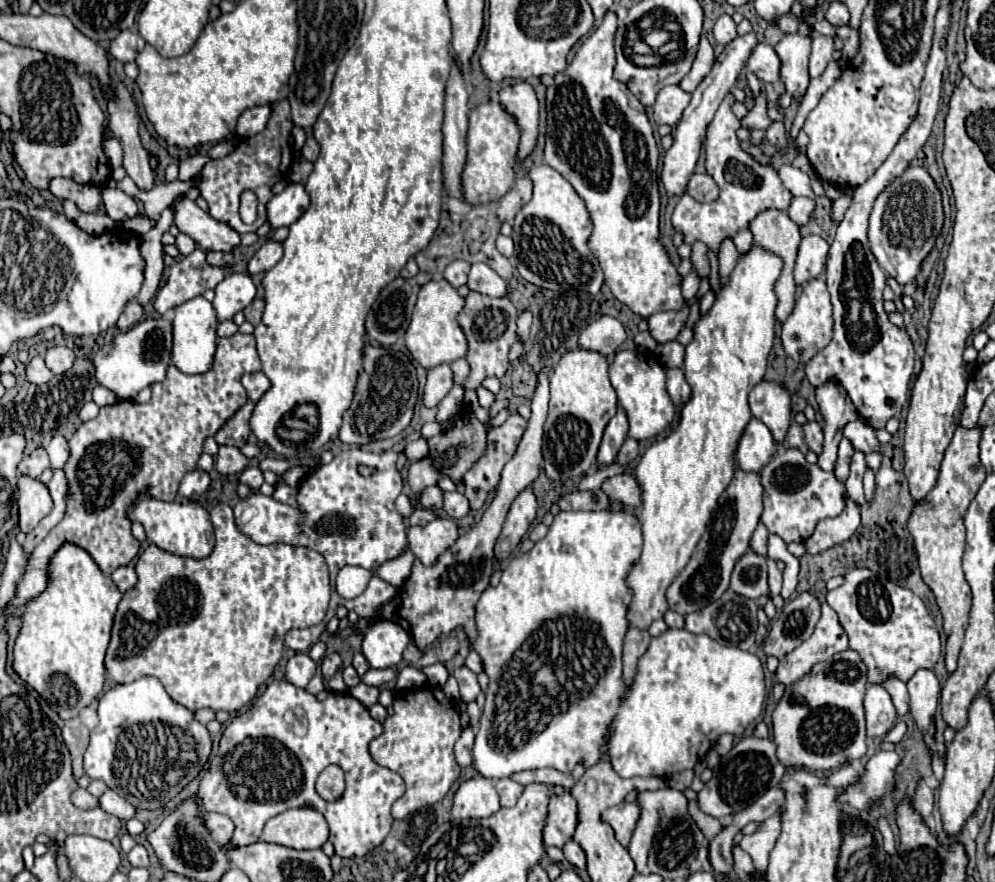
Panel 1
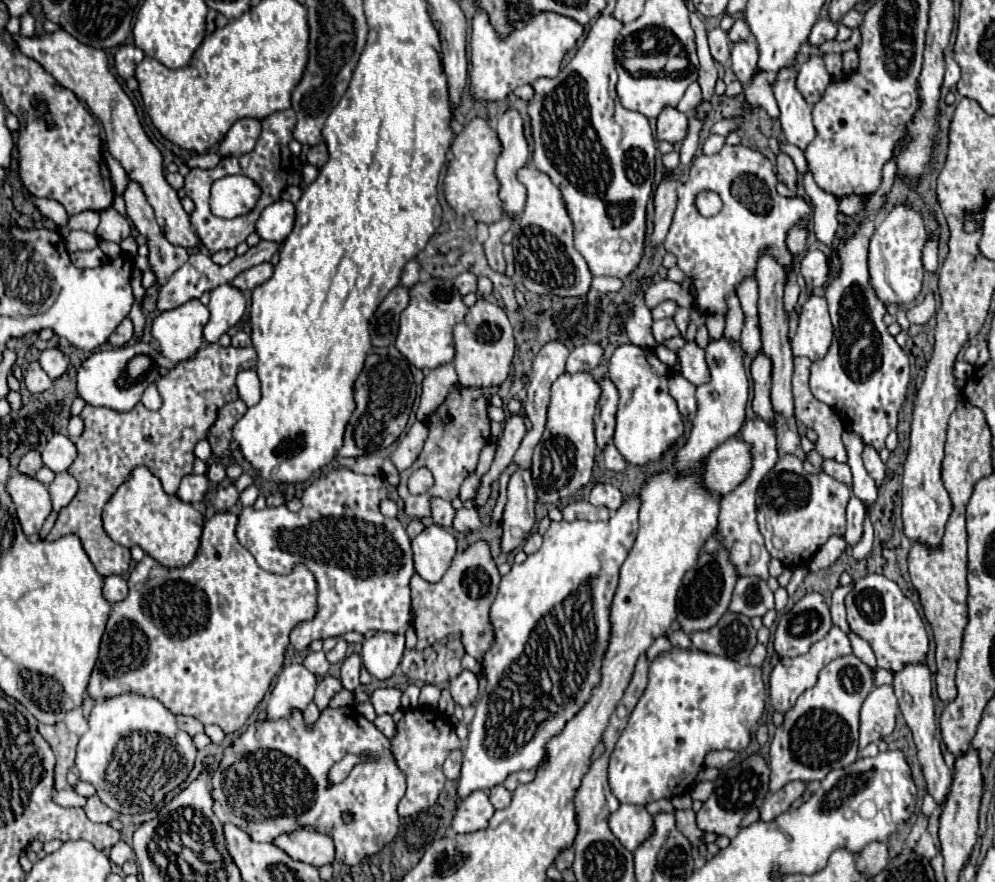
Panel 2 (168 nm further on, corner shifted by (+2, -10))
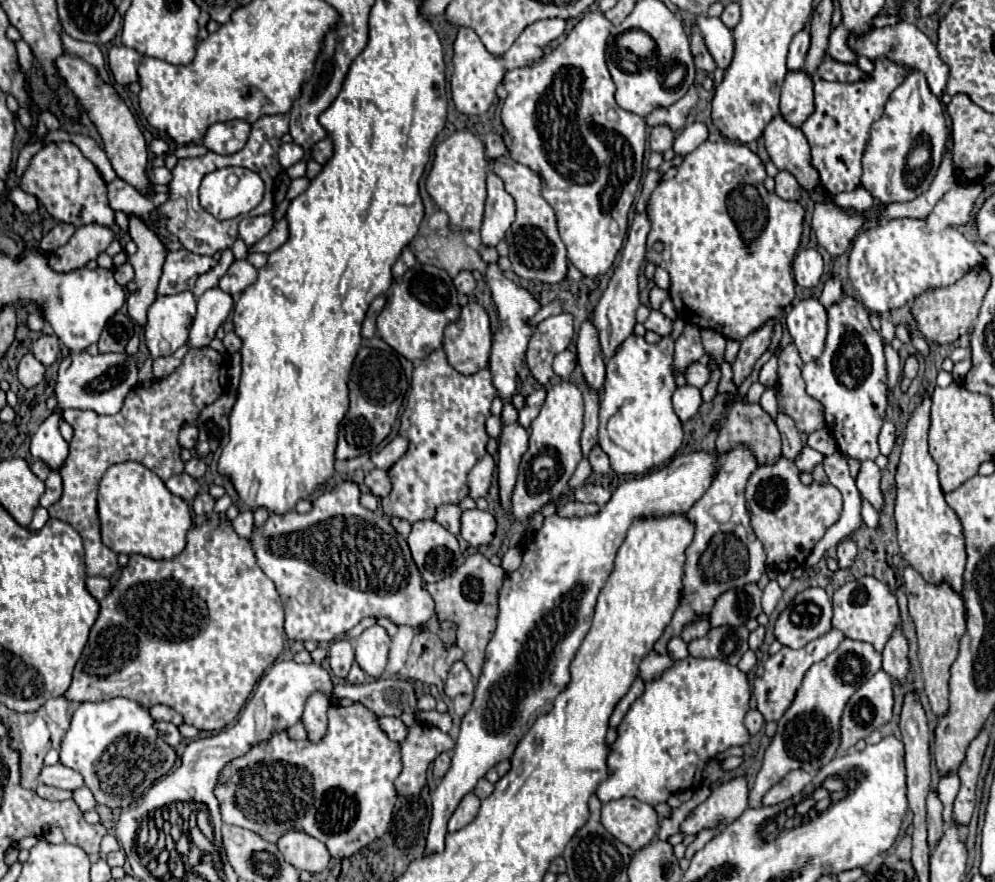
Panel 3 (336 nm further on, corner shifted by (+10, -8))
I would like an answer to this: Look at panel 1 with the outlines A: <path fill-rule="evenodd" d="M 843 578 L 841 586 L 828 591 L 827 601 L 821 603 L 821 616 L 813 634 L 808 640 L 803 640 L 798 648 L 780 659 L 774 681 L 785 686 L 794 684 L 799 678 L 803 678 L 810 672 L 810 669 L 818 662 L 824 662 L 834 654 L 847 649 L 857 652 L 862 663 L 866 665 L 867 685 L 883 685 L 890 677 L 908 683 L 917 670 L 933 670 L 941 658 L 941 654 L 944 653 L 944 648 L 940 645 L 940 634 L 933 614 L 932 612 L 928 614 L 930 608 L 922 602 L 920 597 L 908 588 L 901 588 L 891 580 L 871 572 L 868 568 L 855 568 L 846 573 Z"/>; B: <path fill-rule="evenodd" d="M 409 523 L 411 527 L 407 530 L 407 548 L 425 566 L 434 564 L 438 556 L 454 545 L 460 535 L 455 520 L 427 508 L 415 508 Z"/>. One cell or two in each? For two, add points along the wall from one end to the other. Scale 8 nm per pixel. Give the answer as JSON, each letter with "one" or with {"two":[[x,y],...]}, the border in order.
{"A":{"two":[[827,601],[826,603],[837,615],[839,624],[847,636],[848,648]]},"B":{"two":[[440,516],[424,525],[416,524],[411,526]]}}

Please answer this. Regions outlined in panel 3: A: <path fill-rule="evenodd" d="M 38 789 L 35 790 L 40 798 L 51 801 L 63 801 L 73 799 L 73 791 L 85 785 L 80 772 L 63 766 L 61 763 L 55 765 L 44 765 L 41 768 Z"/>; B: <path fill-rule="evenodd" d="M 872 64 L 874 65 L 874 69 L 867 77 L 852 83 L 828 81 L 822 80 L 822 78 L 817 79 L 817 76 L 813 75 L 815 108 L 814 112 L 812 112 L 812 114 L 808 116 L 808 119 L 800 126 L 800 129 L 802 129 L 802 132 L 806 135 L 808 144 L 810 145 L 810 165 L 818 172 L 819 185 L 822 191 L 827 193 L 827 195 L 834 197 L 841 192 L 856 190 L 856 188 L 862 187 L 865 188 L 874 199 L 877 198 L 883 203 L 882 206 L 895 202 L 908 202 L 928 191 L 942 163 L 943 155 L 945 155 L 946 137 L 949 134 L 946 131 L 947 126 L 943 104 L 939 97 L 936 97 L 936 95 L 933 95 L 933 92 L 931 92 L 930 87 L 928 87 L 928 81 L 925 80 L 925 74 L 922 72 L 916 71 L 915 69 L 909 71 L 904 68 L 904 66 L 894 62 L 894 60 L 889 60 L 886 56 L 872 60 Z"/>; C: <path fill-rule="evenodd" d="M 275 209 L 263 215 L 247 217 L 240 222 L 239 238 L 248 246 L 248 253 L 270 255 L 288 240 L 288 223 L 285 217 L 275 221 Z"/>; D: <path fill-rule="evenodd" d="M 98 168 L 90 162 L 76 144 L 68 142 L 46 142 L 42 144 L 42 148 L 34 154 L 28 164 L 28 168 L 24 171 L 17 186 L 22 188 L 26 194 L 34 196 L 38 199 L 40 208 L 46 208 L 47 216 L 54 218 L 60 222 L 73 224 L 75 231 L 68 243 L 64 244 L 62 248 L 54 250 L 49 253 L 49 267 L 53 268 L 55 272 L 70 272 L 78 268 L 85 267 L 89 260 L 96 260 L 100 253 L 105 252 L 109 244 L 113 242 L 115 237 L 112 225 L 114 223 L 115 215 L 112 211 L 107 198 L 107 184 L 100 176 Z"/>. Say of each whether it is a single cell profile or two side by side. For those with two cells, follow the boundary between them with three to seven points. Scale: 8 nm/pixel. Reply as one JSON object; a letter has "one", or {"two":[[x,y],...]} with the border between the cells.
{"A":{"two":[[41,784],[45,783],[72,791]]},"B":{"two":[[909,71],[890,93],[883,112],[870,127],[861,157],[861,186]]},"C":{"two":[[275,221],[268,233],[248,246]]},"D":{"two":[[110,227],[100,223],[86,223],[75,228]]}}

